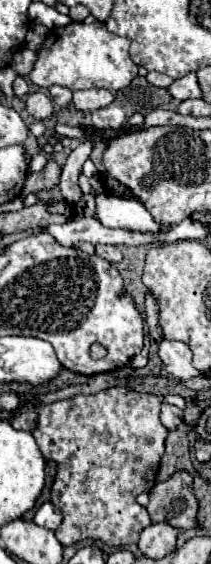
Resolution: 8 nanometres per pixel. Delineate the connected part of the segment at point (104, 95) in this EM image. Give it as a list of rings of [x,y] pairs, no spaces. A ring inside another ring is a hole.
[[[84,89],[74,91],[74,107],[80,111],[96,111],[108,107],[114,101],[114,95],[108,89]]]

